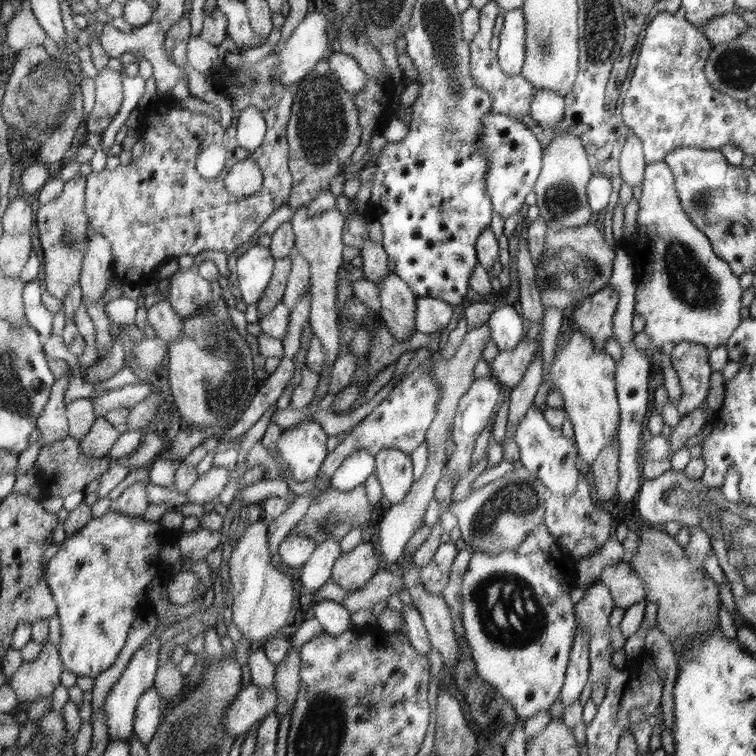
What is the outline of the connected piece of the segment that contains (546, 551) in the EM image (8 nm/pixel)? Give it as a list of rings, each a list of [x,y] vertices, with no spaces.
[[[547,526],[533,530],[516,550],[498,554],[475,552],[468,563],[461,586],[464,636],[469,644],[478,676],[489,688],[498,691],[517,712],[527,720],[534,714],[549,711],[554,701],[562,696],[566,683],[567,666],[574,648],[578,623],[575,604],[570,592],[576,587],[573,558],[561,552]]]

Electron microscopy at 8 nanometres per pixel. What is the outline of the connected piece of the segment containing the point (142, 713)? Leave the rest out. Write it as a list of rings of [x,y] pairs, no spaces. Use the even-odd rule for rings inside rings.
[[[153,685],[139,698],[138,711],[135,713],[134,735],[145,747],[159,730],[160,716],[163,715],[163,712],[160,712],[160,702],[162,702],[160,697],[159,691]]]

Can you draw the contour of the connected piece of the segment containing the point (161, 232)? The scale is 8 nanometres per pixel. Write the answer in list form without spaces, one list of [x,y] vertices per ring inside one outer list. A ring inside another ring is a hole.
[[[264,57],[256,62],[241,62],[237,68],[227,68],[222,65],[215,78],[220,84],[214,85],[222,91],[226,98],[230,98],[234,106],[234,120],[228,129],[220,125],[219,120],[212,119],[202,113],[192,112],[186,108],[172,106],[168,114],[155,113],[155,109],[147,106],[140,116],[140,136],[144,140],[144,150],[136,161],[118,166],[116,170],[103,170],[99,174],[92,172],[87,177],[86,183],[86,211],[90,217],[90,228],[98,230],[111,242],[112,254],[114,255],[113,272],[117,278],[128,283],[140,285],[140,283],[153,279],[156,268],[168,258],[178,258],[184,254],[196,256],[202,250],[221,250],[228,254],[233,253],[238,246],[246,244],[256,230],[262,226],[270,214],[280,206],[288,203],[291,196],[291,188],[294,184],[294,176],[290,170],[290,142],[287,138],[287,125],[291,120],[291,106],[295,97],[295,89],[290,85],[281,83],[273,78],[273,68],[277,63],[271,57]],[[250,68],[256,74],[256,85],[251,93],[240,89],[238,75],[245,69]],[[253,106],[262,112],[266,121],[266,134],[262,144],[251,152],[238,149],[236,144],[236,118],[243,110]],[[212,144],[223,144],[230,157],[227,160],[225,170],[212,180],[205,180],[196,171],[198,155]],[[244,159],[253,160],[260,168],[263,175],[261,189],[252,196],[240,197],[230,194],[224,186],[224,178],[228,176],[230,168]]]

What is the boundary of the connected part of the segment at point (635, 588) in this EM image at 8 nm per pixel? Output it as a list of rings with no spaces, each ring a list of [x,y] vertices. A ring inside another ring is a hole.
[[[628,558],[604,568],[600,583],[610,589],[616,607],[627,609],[646,600],[647,583],[628,562]]]

